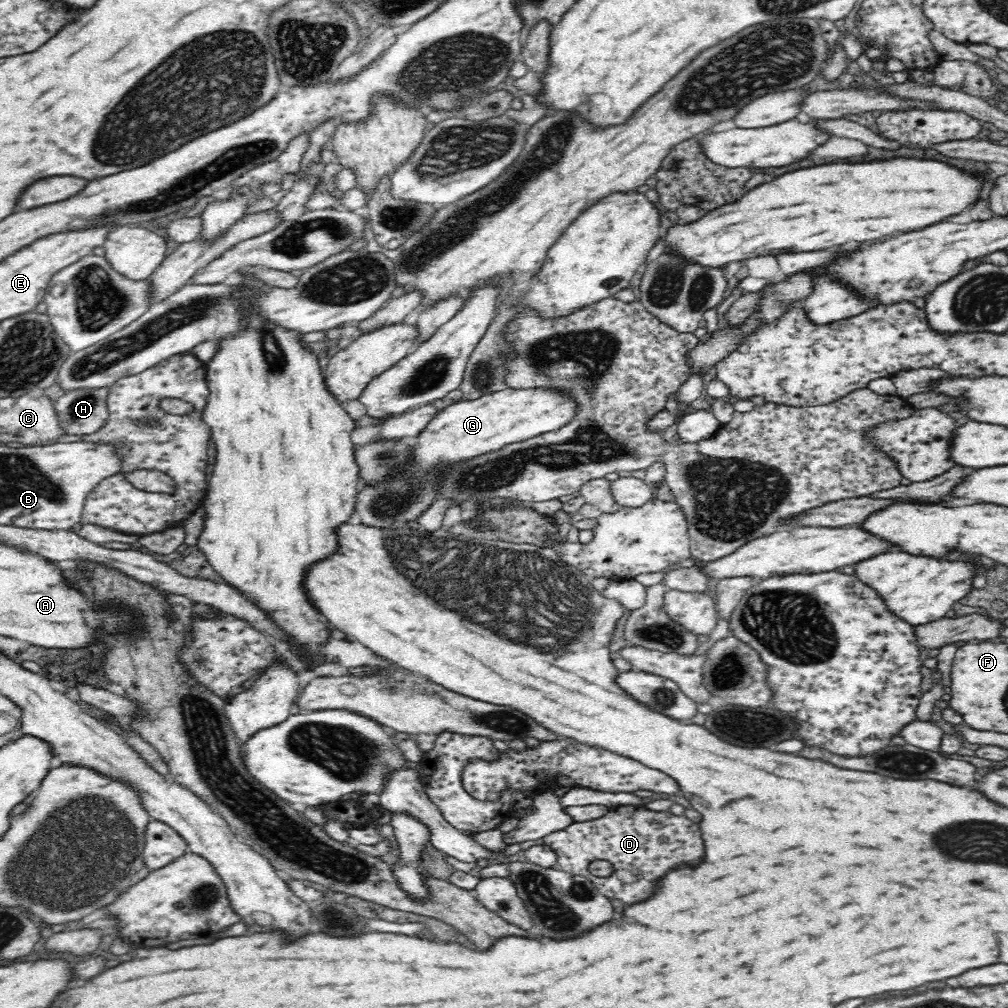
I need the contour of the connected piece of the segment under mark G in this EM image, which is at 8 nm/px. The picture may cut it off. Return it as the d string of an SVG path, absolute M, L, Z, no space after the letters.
M558 387L507 389L487 394L476 400L459 400L440 410L414 444L414 464L406 474L380 486L364 486L357 494L355 511L361 522L378 527L405 526L432 504L437 474L454 461L469 459L504 445L558 430L576 418L580 403L572 391Z

